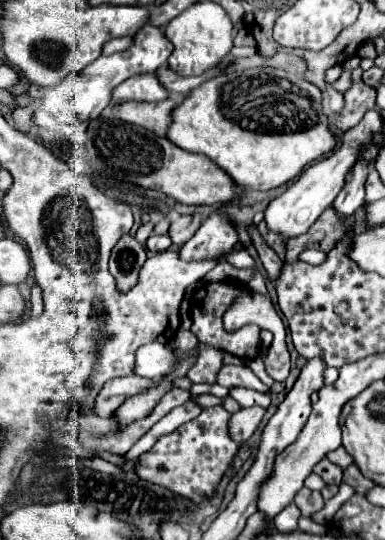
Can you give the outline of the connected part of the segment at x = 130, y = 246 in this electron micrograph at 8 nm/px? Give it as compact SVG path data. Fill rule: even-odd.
M131 234L121 236L109 258L109 272L113 274L119 292L129 292L129 288L139 282L139 270L145 258L143 244L139 244Z

